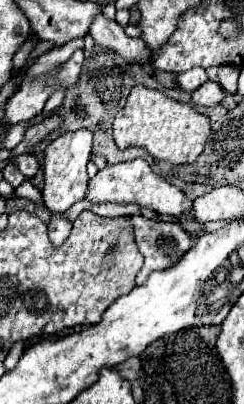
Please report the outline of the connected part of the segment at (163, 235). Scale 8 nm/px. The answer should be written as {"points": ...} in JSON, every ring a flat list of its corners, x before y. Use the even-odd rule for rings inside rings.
{"points":[[131,216,129,224,133,224,137,248,145,256,145,264,137,274,139,286,149,278,151,272,171,268,193,246,193,238,177,222]]}

